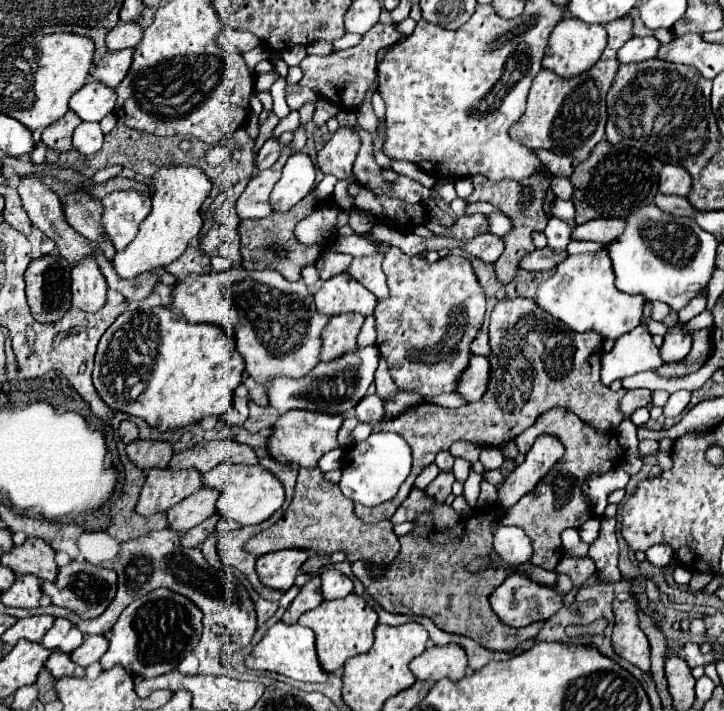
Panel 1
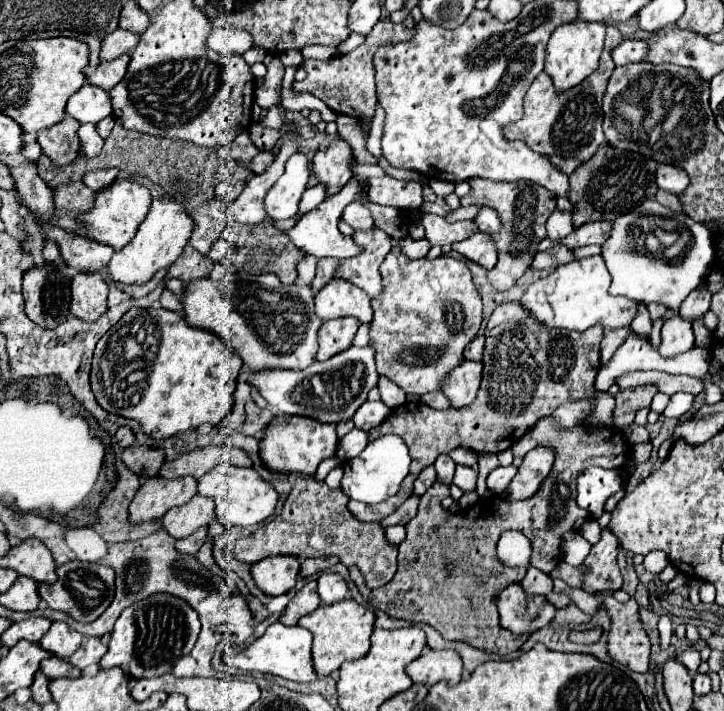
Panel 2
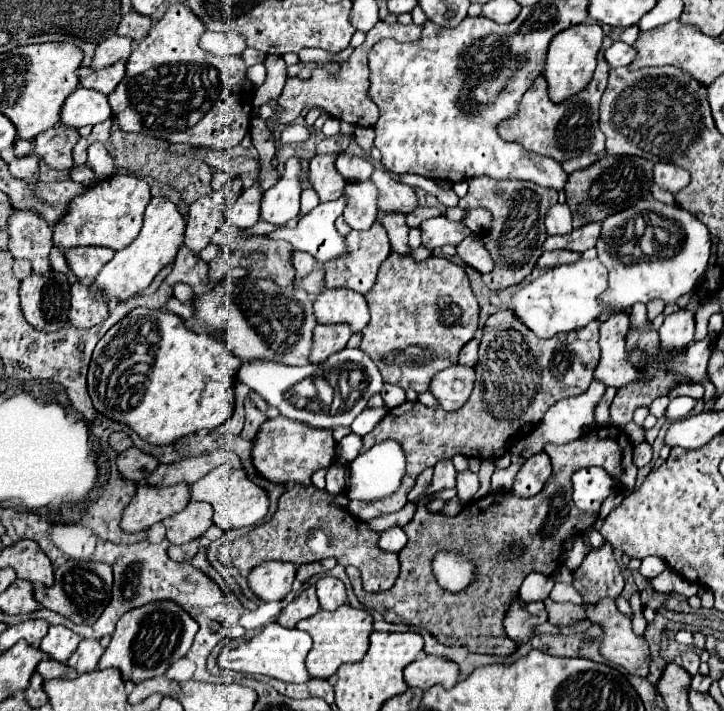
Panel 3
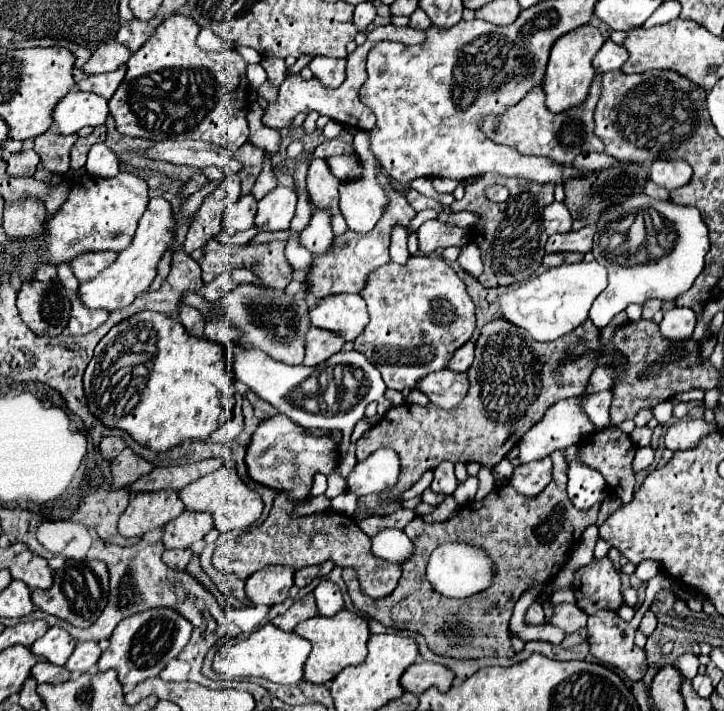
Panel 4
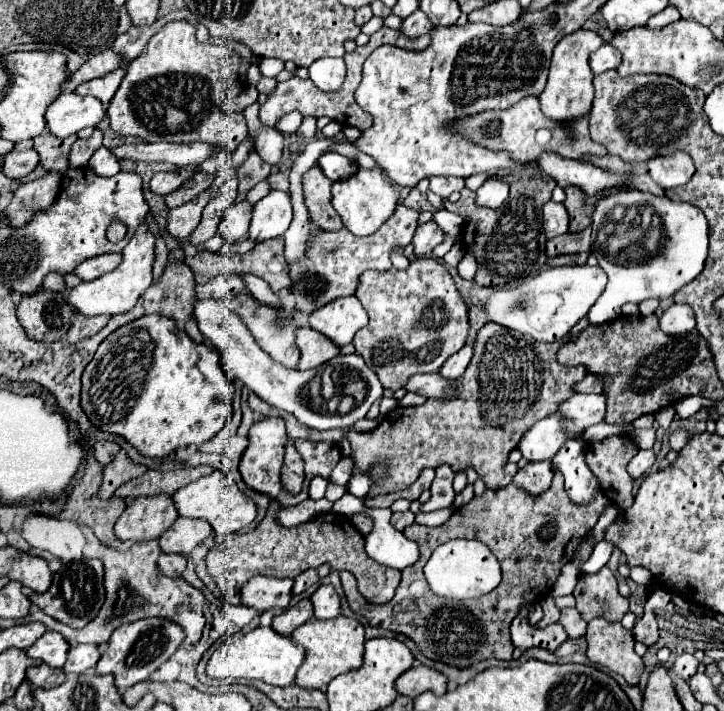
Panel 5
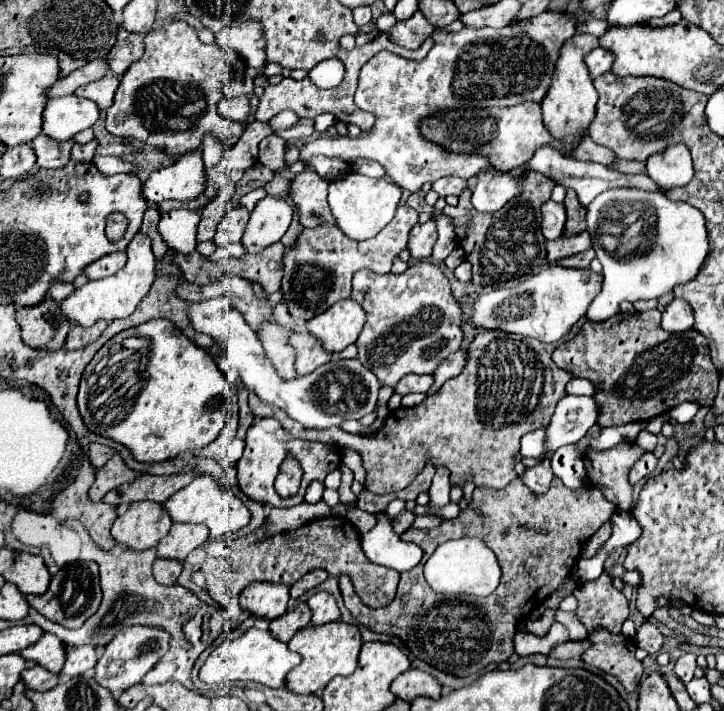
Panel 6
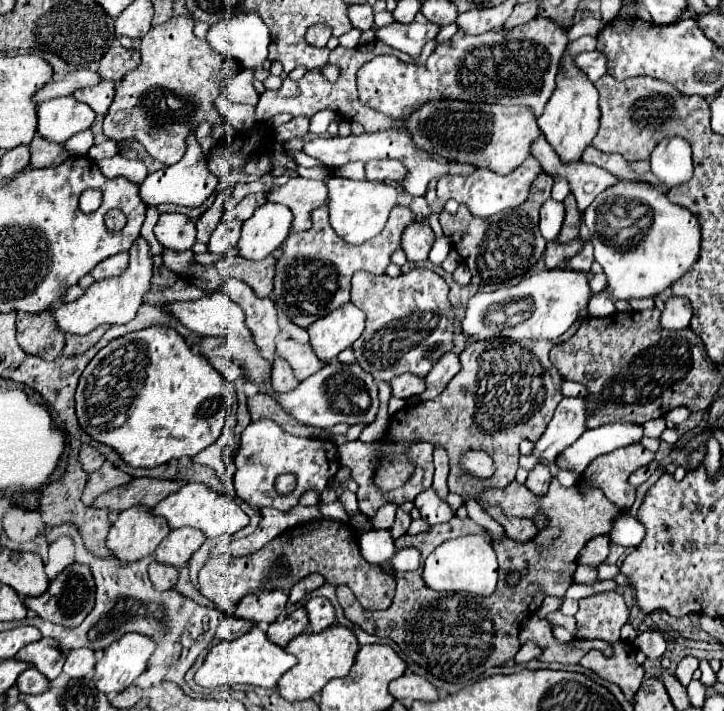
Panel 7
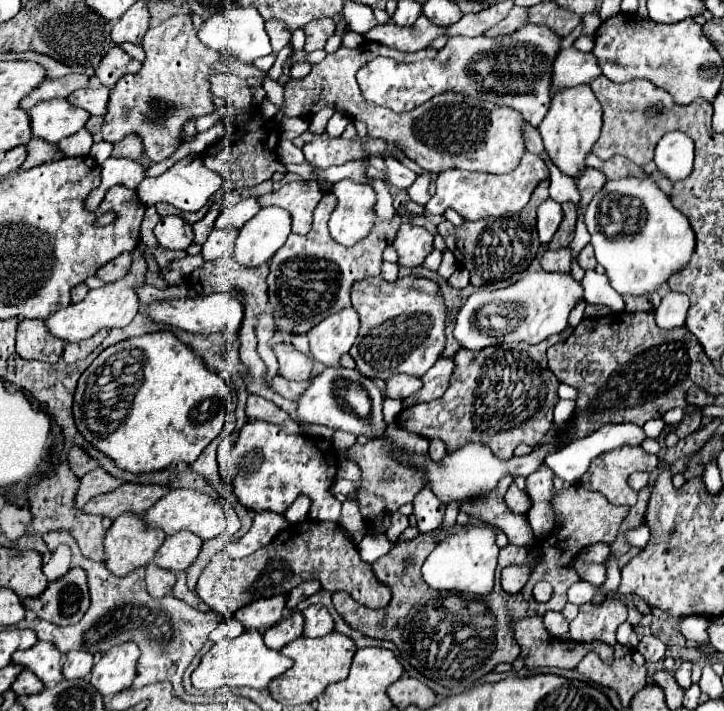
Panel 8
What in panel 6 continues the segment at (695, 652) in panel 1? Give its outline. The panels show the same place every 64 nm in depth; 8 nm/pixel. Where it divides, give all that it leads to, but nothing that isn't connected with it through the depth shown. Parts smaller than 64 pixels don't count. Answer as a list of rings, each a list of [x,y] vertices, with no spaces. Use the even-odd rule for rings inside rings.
[[[684,654],[676,660],[674,672],[684,684],[688,684],[694,678],[694,670],[696,670],[696,654]]]

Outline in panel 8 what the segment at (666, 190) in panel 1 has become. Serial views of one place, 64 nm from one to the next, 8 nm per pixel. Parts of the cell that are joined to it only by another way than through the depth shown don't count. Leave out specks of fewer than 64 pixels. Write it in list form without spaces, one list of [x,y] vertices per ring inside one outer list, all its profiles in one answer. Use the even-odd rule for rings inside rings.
[[[670,132],[660,138],[654,152],[654,162],[658,172],[666,176],[672,184],[692,174],[692,160],[694,160],[694,142],[690,142],[686,134]]]

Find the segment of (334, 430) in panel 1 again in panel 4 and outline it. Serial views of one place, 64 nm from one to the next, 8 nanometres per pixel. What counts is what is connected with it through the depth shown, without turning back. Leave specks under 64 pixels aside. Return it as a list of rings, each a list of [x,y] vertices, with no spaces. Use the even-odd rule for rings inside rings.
[[[276,414],[262,420],[252,434],[252,442],[246,450],[246,464],[252,480],[262,482],[264,486],[274,486],[280,492],[290,492],[290,498],[302,500],[310,494],[316,472],[328,474],[334,470],[338,464],[338,446],[330,434],[312,436],[304,426],[298,426],[284,414]]]

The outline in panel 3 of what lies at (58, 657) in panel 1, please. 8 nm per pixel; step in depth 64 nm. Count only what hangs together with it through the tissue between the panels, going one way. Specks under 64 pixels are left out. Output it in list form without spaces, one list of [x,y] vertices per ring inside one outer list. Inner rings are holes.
[[[42,660],[40,666],[38,666],[40,674],[44,680],[52,680],[52,678],[76,678],[78,672],[74,668],[70,668],[68,664],[62,664],[62,662],[56,662],[56,660]]]

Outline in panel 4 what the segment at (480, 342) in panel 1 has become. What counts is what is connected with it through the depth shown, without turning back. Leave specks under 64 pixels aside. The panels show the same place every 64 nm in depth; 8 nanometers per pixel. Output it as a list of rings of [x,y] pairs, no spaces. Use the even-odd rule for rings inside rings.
[[[466,342],[466,346],[462,346],[462,350],[458,350],[458,354],[454,354],[454,358],[450,360],[450,370],[456,372],[466,372],[474,362],[474,342]]]

